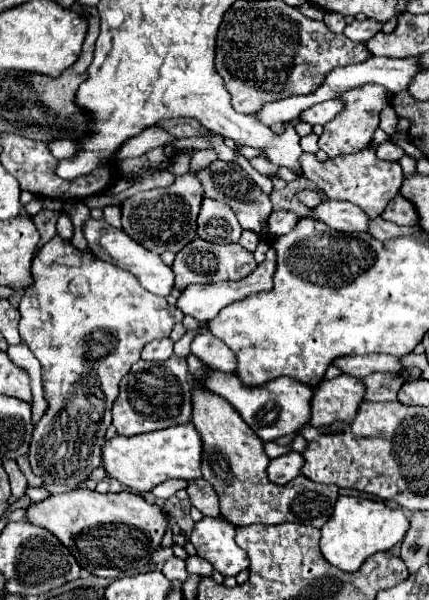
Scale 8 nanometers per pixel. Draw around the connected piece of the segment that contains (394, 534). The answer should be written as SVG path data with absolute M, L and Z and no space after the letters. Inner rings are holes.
M340 496L330 520L322 526L320 552L332 566L344 572L356 572L368 556L386 552L394 544L398 544L404 538L408 526L410 522L402 508L390 508L384 502L376 502L370 498Z

